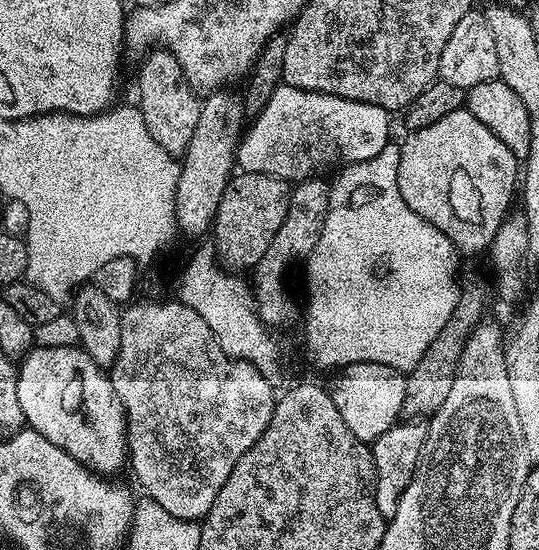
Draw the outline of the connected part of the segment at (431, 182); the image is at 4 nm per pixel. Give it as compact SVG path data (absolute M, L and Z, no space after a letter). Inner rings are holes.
M468 110L448 113L448 117L436 121L436 125L428 125L419 131L410 131L406 140L400 143L400 169L398 170L398 184L400 197L424 221L431 223L448 241L452 241L455 252L466 255L478 255L487 250L496 237L496 229L500 229L502 220L511 210L510 198L515 198L516 184L520 179L520 161L492 133L492 129L484 129L476 117Z

